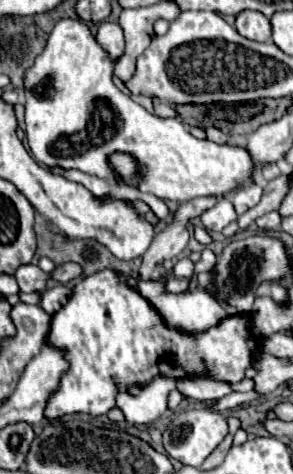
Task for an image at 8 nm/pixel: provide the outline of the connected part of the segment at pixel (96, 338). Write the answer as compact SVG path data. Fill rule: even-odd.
M110 269L90 275L72 287L72 297L68 305L64 305L52 317L48 343L56 343L56 347L68 347L68 359L72 359L68 375L64 375L64 379L60 381L60 391L52 395L52 403L48 403L48 411L44 413L48 421L72 413L104 415L116 405L114 397L118 389L128 391L128 387L132 385L146 385L158 375L168 375L174 379L186 375L200 375L226 383L236 383L244 379L246 369L252 367L252 355L258 347L258 339L250 337L250 321L242 315L228 317L218 327L202 335L184 335L168 327L160 313L154 307L150 307L150 303L140 293L130 289L124 277Z

